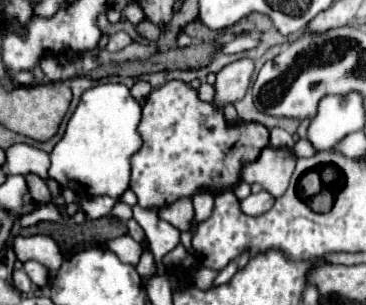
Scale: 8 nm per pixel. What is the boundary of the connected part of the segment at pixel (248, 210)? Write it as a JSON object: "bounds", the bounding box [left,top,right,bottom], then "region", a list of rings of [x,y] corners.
{"bounds":[241,189,275,215],"region":[[[263,189],[259,193],[251,193],[247,199],[243,199],[241,211],[245,215],[263,215],[273,207],[273,201],[275,201],[275,197],[271,193],[265,193],[265,189]]]}

